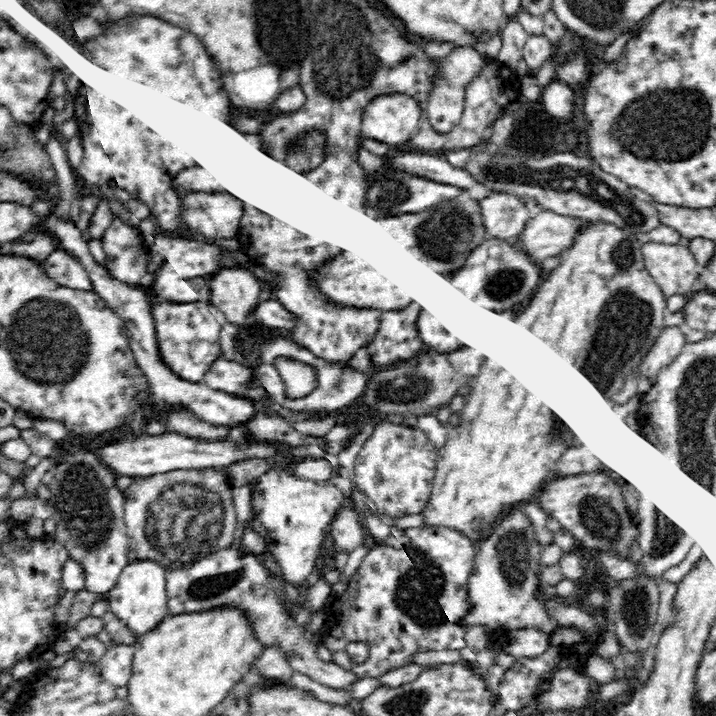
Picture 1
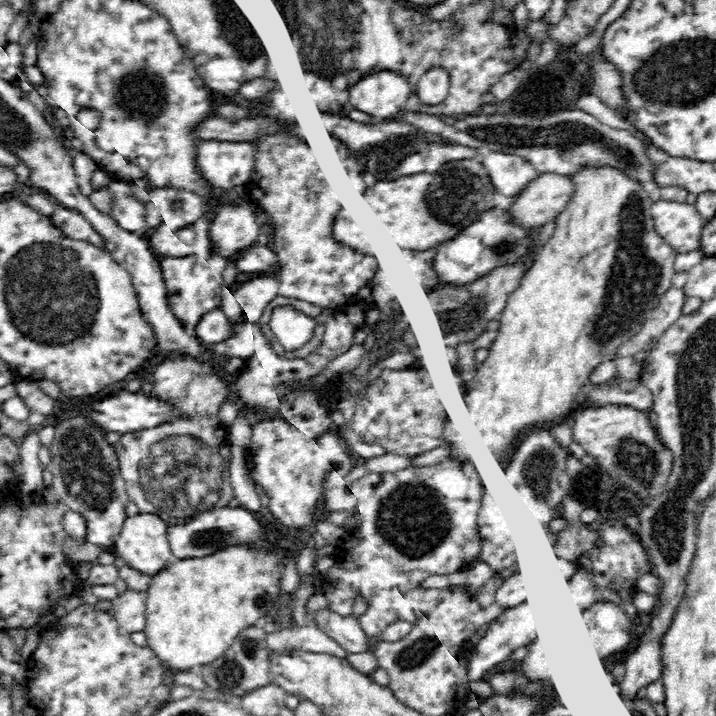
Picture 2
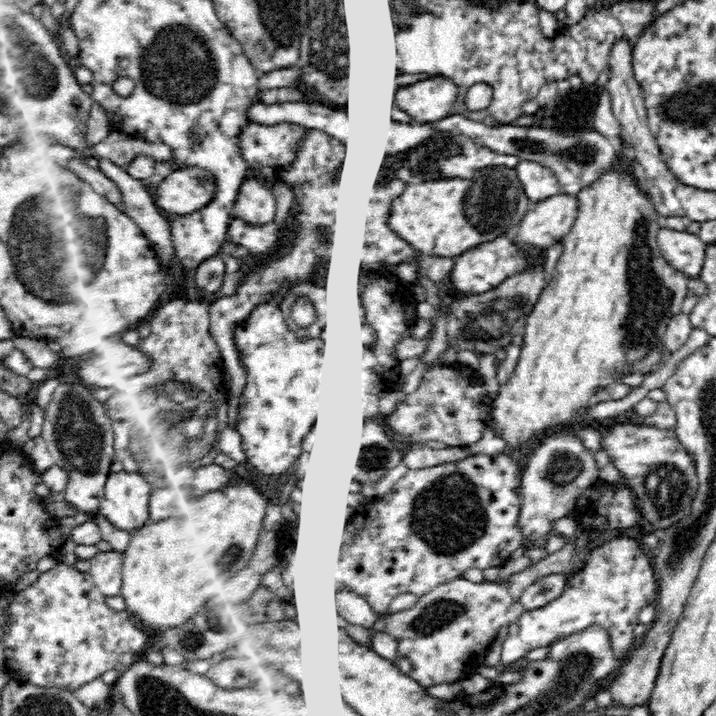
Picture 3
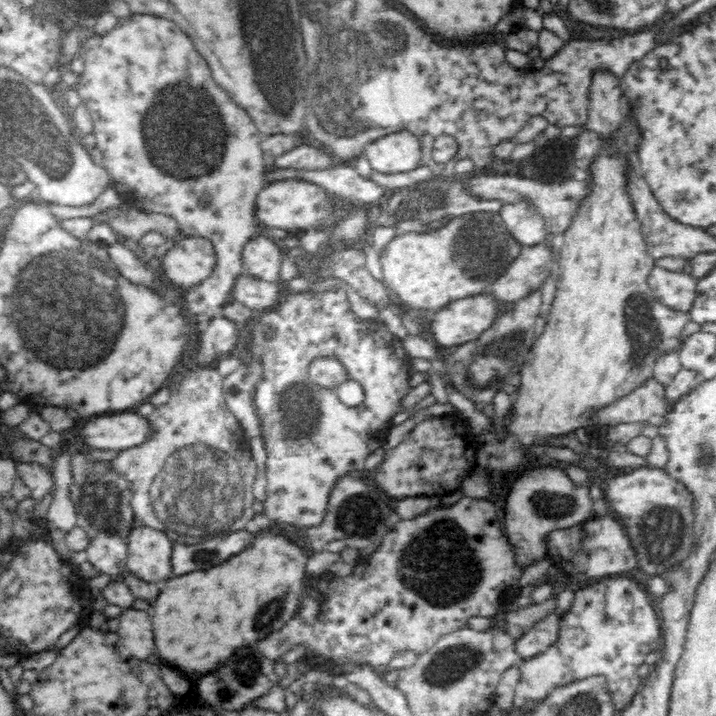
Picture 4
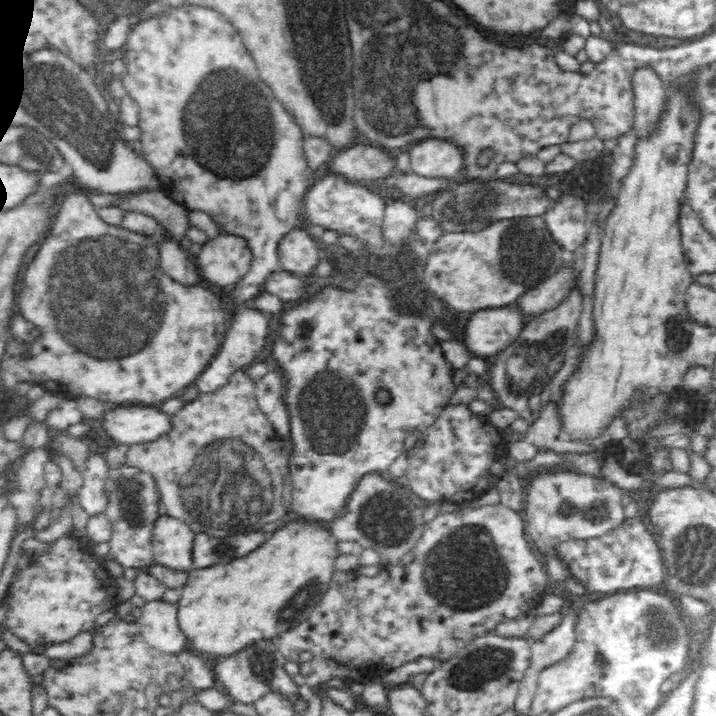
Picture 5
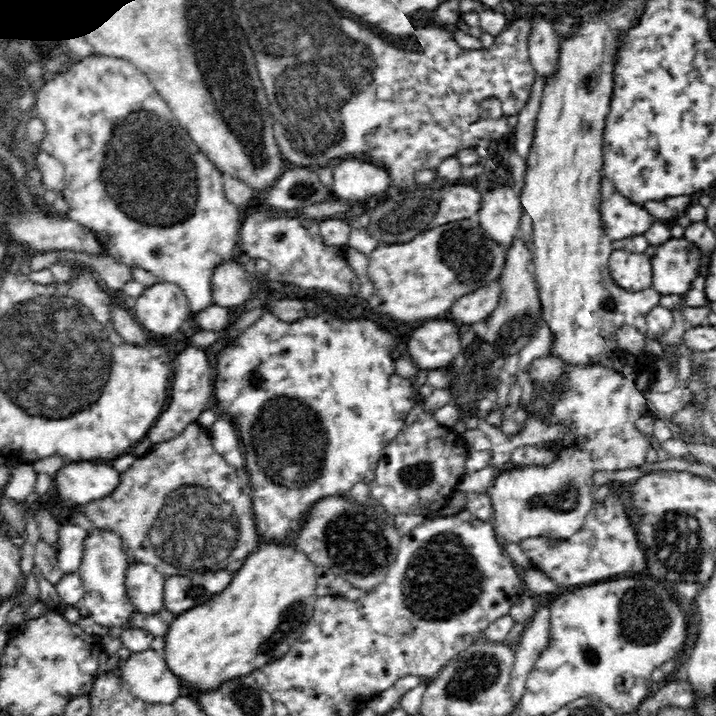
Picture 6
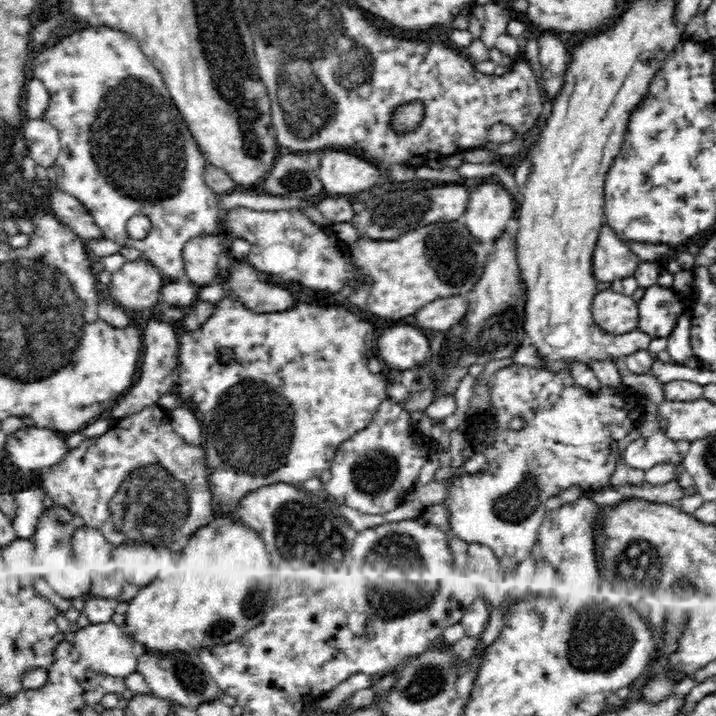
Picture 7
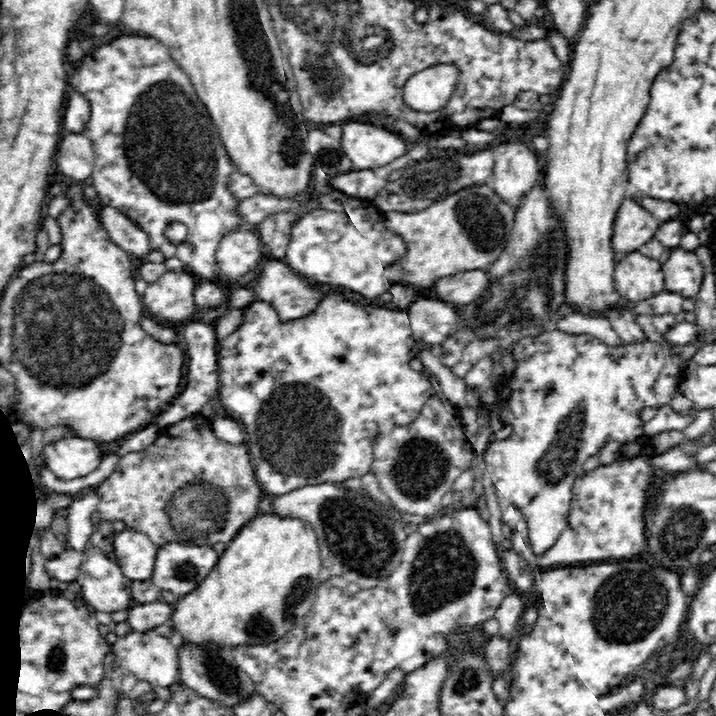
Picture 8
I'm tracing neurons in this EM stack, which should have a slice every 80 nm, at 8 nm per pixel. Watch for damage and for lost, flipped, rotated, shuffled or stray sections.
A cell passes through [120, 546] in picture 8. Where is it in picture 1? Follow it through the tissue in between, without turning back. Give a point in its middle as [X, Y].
[140, 599]

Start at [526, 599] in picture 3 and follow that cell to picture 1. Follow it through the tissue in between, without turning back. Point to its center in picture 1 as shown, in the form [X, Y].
[523, 643]

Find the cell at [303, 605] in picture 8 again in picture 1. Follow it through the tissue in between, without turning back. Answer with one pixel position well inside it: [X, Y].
[183, 671]

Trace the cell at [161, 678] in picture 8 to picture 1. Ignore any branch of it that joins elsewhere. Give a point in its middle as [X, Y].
[117, 663]

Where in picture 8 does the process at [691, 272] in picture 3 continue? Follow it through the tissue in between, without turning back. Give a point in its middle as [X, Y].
[638, 278]

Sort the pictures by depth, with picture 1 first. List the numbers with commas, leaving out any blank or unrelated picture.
1, 2, 3, 4, 5, 6, 7, 8

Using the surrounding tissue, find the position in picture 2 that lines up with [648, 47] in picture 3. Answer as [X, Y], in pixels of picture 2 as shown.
[628, 21]

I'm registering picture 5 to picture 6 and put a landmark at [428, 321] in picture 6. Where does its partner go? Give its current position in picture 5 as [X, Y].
[485, 310]

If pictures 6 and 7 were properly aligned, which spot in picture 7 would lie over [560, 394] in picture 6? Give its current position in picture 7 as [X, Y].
[525, 407]

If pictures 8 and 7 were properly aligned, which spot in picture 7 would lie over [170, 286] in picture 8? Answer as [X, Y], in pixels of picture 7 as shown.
[132, 280]

